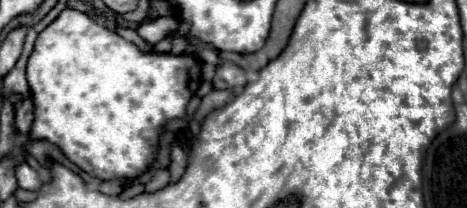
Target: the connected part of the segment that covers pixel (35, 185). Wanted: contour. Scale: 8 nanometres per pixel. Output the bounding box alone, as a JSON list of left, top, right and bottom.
[16,162,42,190]

